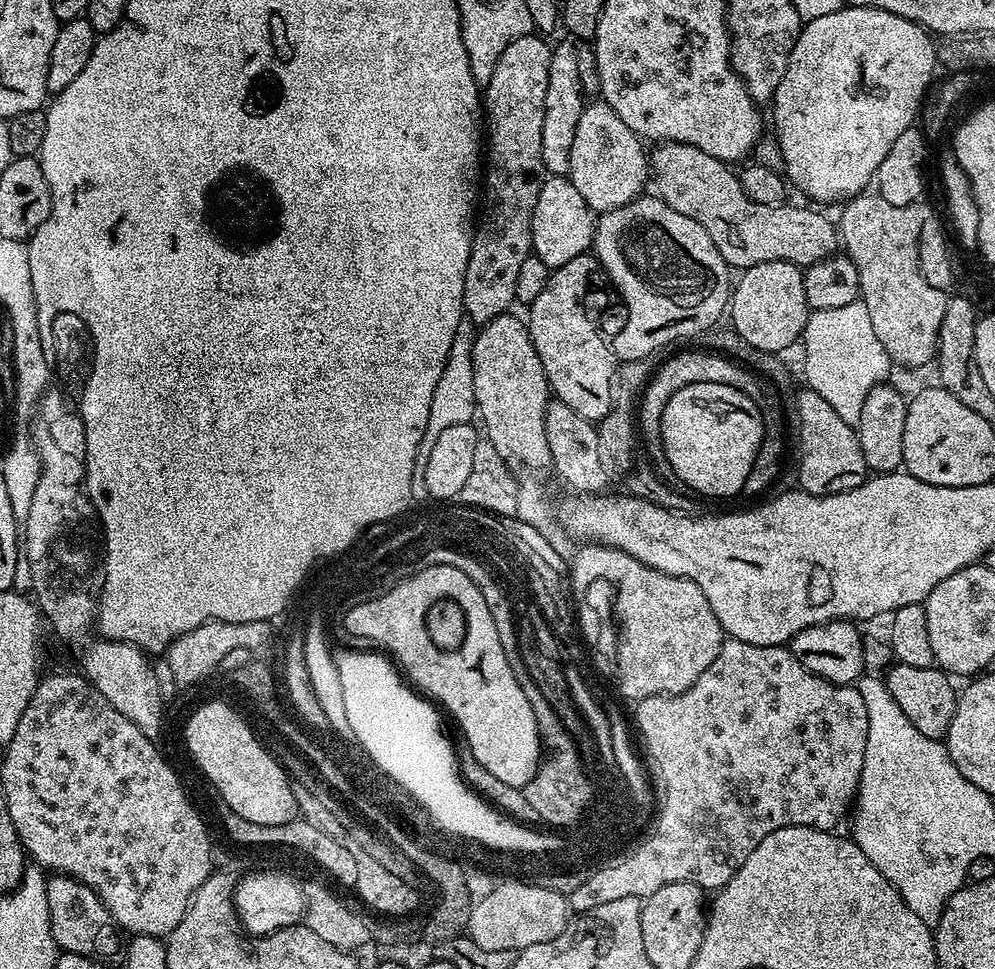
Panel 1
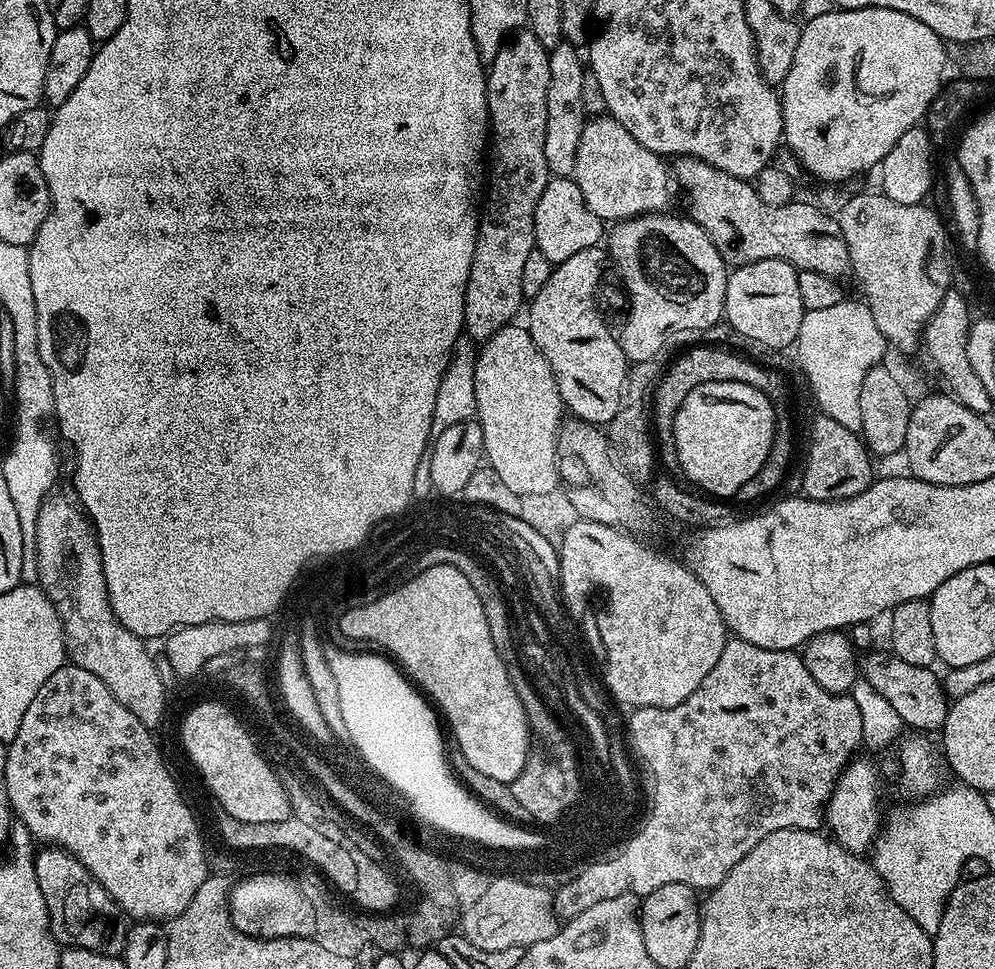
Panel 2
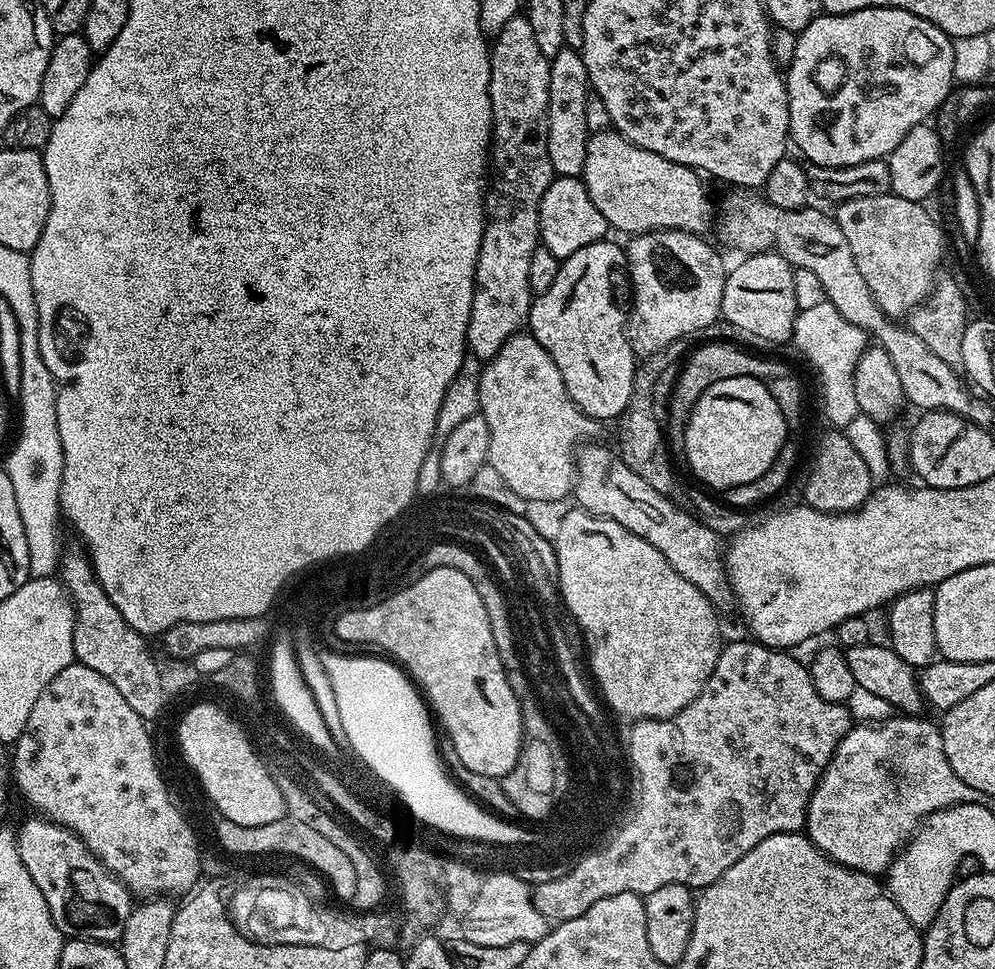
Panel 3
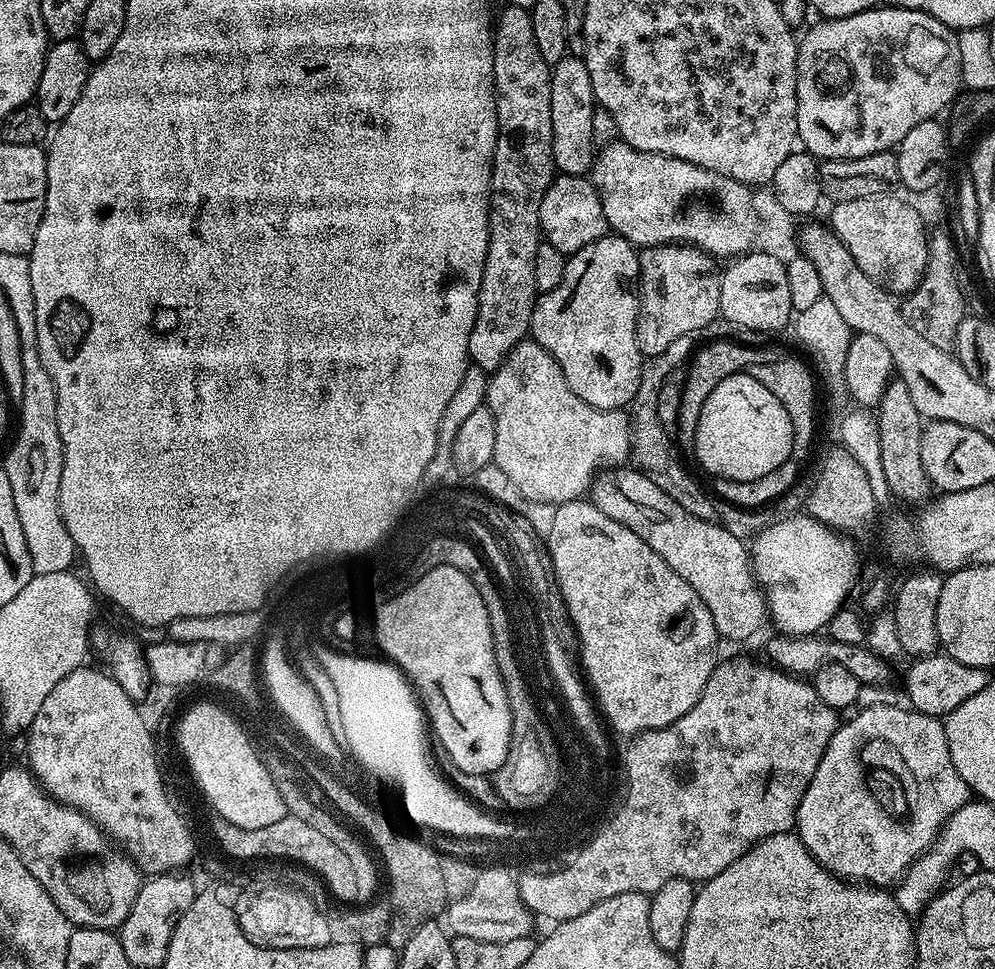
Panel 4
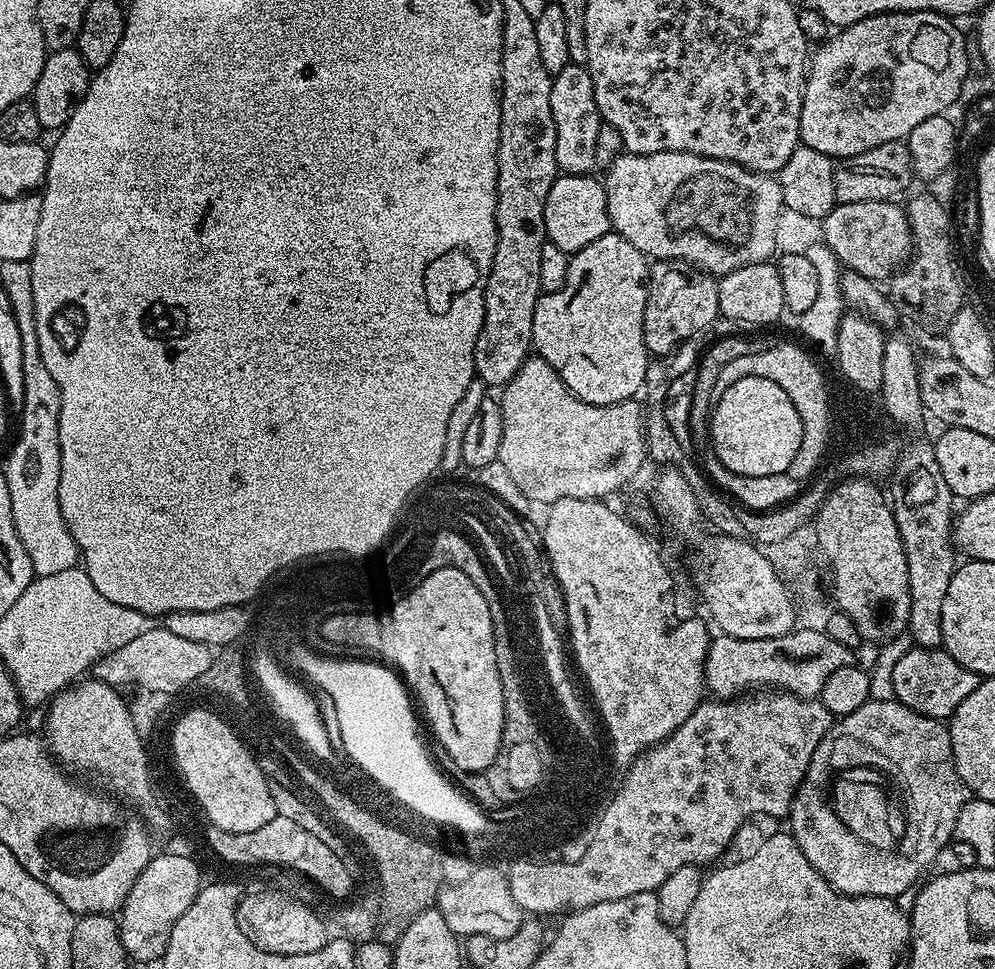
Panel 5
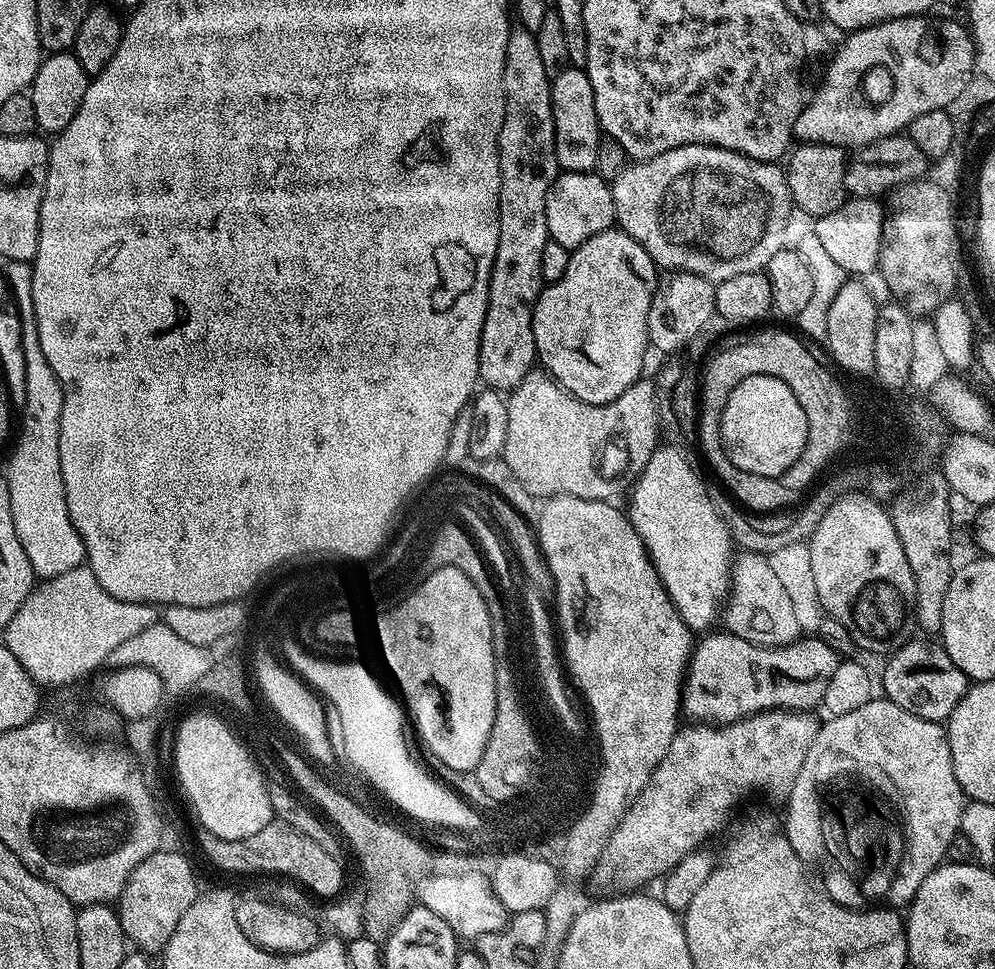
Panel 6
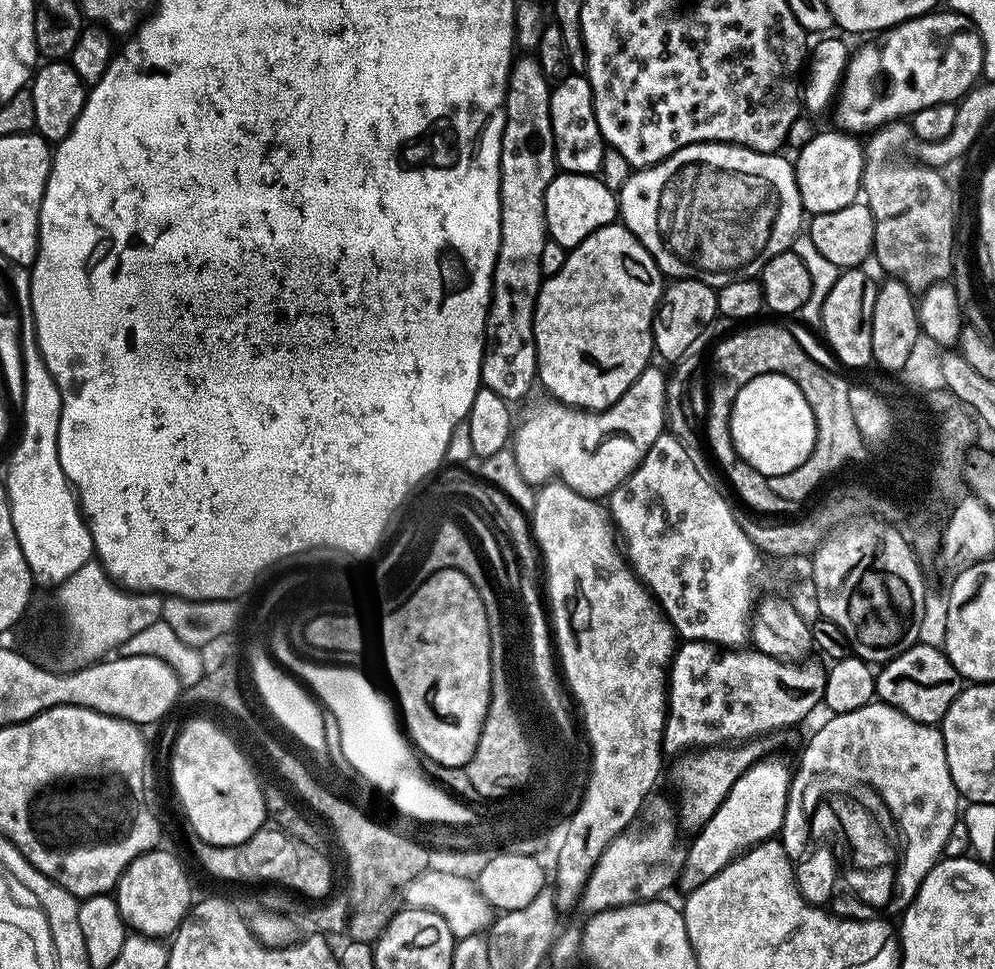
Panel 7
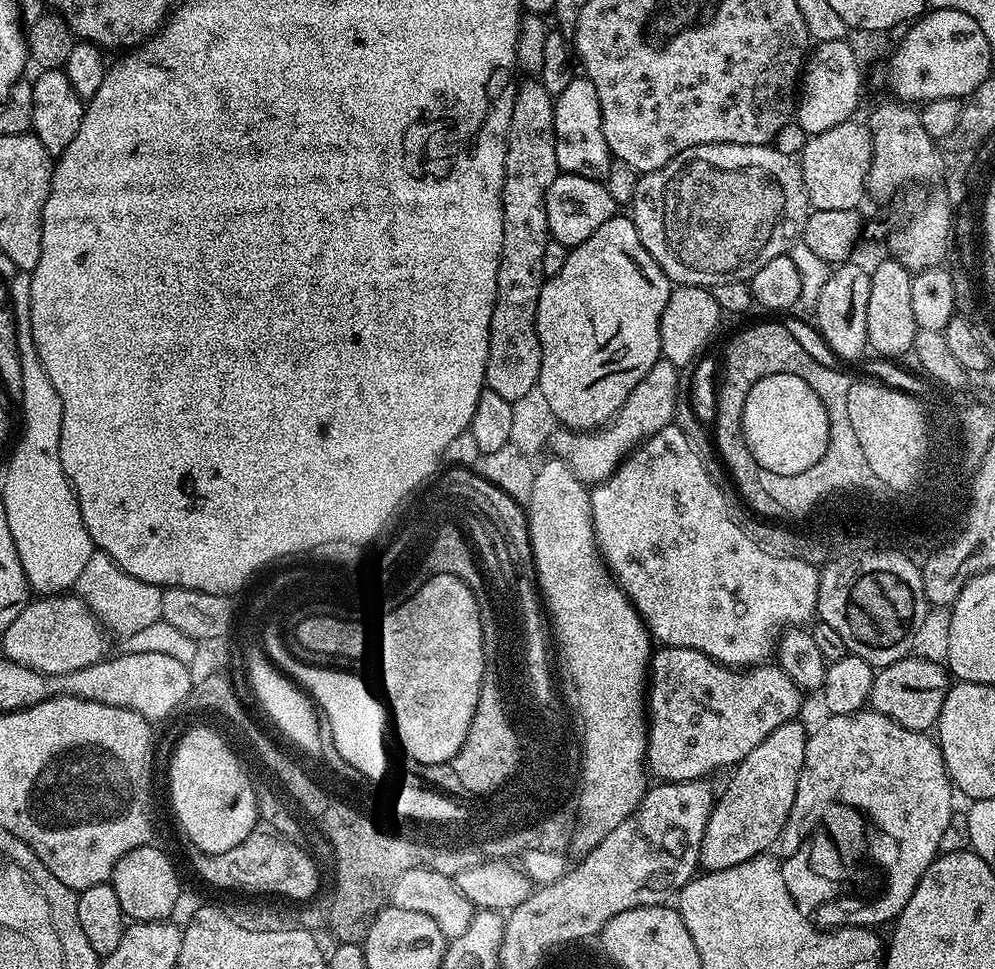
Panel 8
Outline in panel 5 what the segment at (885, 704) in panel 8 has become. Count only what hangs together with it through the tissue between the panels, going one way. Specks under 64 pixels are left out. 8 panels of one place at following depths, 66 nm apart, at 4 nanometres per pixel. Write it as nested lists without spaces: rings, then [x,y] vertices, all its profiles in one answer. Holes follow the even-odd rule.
[[[911,647],[894,666],[891,675],[894,698],[908,709],[932,719],[946,720],[956,712],[958,706],[974,694],[978,677],[967,670],[944,649]]]

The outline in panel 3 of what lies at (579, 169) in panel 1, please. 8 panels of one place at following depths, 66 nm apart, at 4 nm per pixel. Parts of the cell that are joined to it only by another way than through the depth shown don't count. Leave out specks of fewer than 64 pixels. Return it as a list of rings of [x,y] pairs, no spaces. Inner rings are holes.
[[[615,130],[593,131],[588,137],[586,150],[586,166],[582,177],[586,190],[590,194],[590,202],[598,206],[602,218],[613,229],[627,234],[638,232],[657,232],[658,230],[682,230],[704,234],[713,227],[718,215],[717,205],[712,204],[712,196],[708,193],[705,177],[695,168],[687,168],[678,162],[670,162],[670,158],[662,158],[662,154],[654,154],[650,150],[642,150],[634,142],[630,142],[623,134]]]

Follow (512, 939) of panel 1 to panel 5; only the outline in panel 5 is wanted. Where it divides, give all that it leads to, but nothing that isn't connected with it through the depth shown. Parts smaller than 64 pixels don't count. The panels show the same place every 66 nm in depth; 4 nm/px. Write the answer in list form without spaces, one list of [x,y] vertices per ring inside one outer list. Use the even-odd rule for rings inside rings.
[[[479,866],[475,872],[469,874],[471,880],[455,889],[449,888],[441,896],[441,903],[435,907],[446,918],[446,926],[450,930],[456,928],[458,937],[485,936],[486,938],[510,938],[514,930],[523,924],[526,913],[520,909],[518,902],[514,902],[514,894],[510,894],[508,877],[496,866]]]

